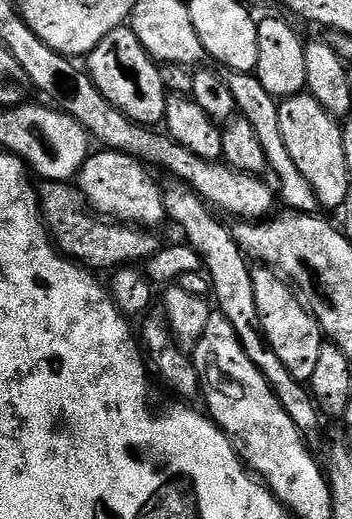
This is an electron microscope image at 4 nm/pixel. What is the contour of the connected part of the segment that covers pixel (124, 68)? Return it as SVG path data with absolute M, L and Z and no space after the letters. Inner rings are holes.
M129 24L116 31L108 31L100 43L85 58L84 68L92 83L125 117L131 117L137 125L154 127L166 116L167 91L160 79L160 65L144 51L144 43L136 39Z

